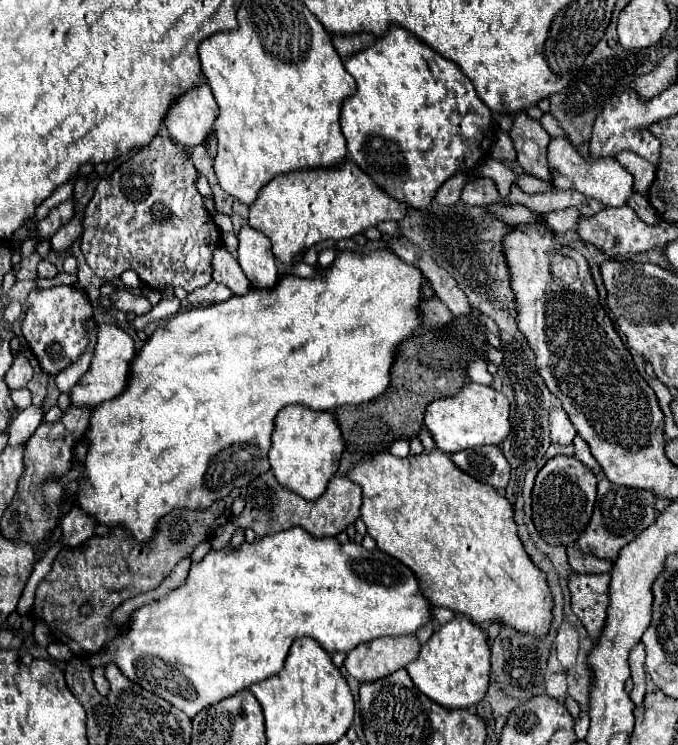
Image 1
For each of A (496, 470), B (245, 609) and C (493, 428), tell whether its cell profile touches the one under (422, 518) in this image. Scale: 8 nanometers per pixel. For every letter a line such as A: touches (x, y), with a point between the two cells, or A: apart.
A: touches (472, 476)
B: touches (411, 572)
C: touches (443, 451)

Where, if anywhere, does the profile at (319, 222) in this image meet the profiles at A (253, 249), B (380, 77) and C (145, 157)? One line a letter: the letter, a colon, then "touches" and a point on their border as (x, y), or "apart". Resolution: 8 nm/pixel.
A: touches (267, 238)
B: touches (376, 184)
C: apart

